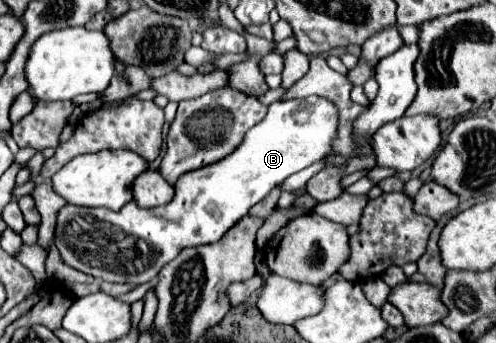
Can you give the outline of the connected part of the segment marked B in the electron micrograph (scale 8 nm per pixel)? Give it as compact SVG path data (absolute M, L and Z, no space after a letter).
M308 96L302 100L282 100L272 102L268 106L268 114L262 122L248 130L244 142L224 160L210 164L206 168L186 172L176 182L176 196L166 206L156 208L140 208L136 202L128 202L122 210L112 212L108 208L82 208L66 204L58 212L56 224L56 238L54 244L58 246L62 260L94 278L106 282L120 282L120 284L144 284L158 276L160 268L174 260L182 248L212 244L218 242L238 220L242 220L248 210L264 200L268 192L278 186L288 176L324 160L332 154L332 142L338 138L338 108L320 96Z

